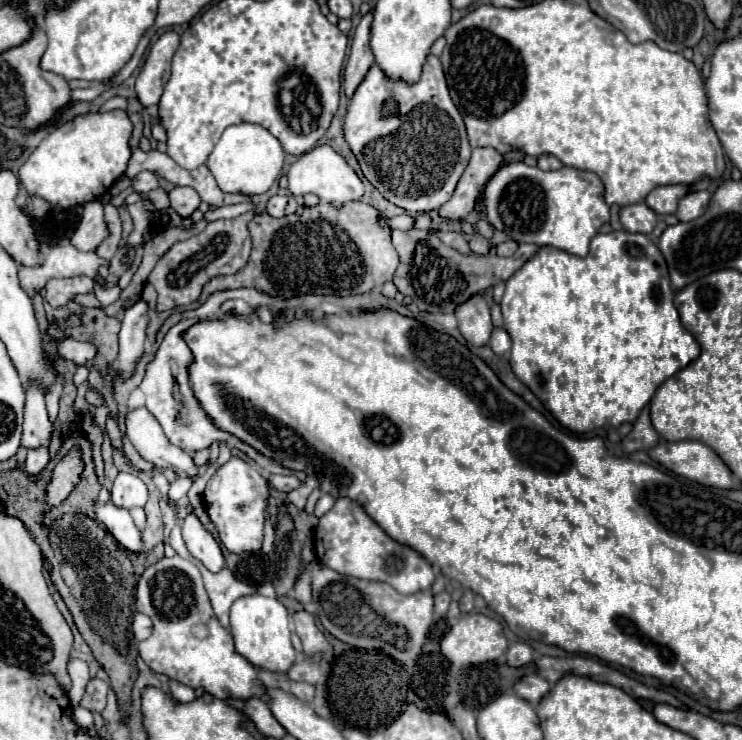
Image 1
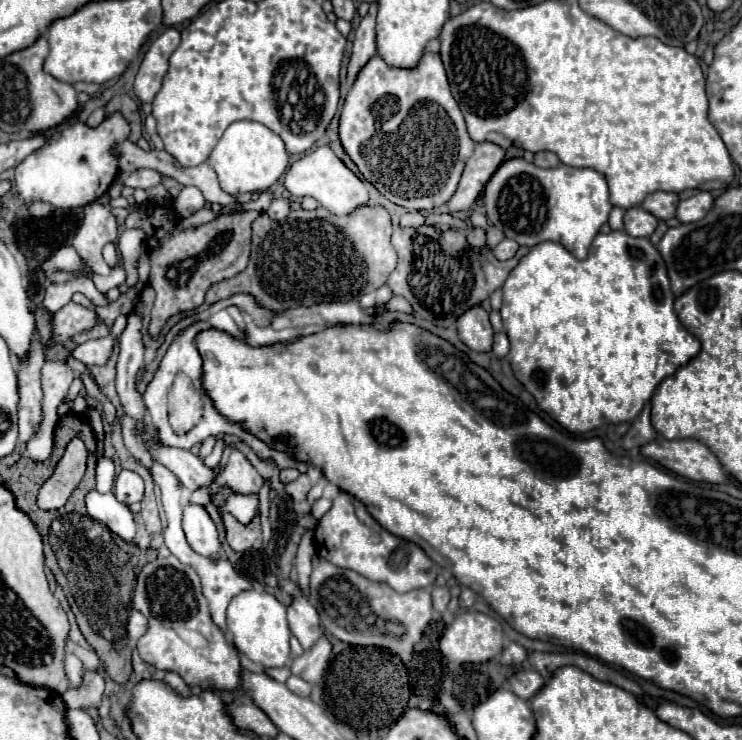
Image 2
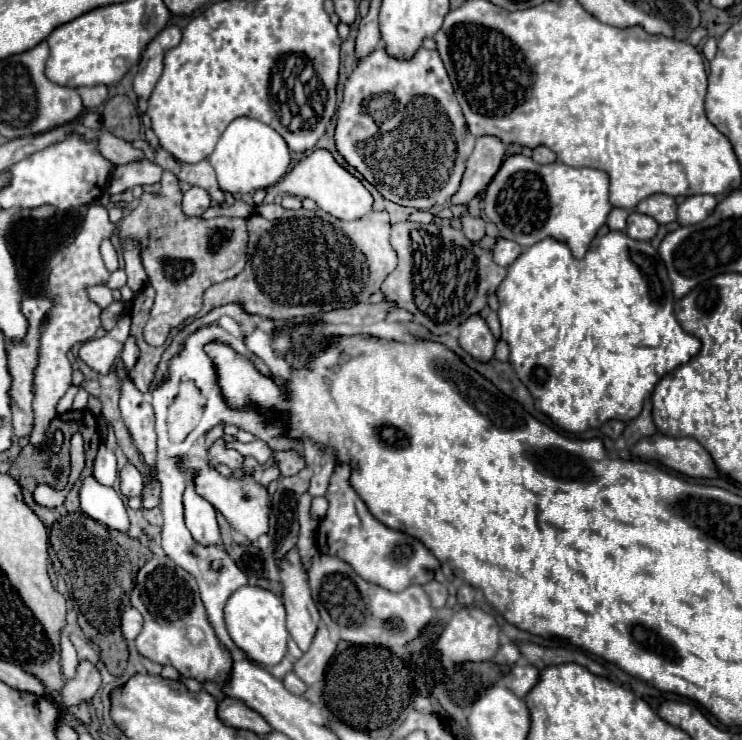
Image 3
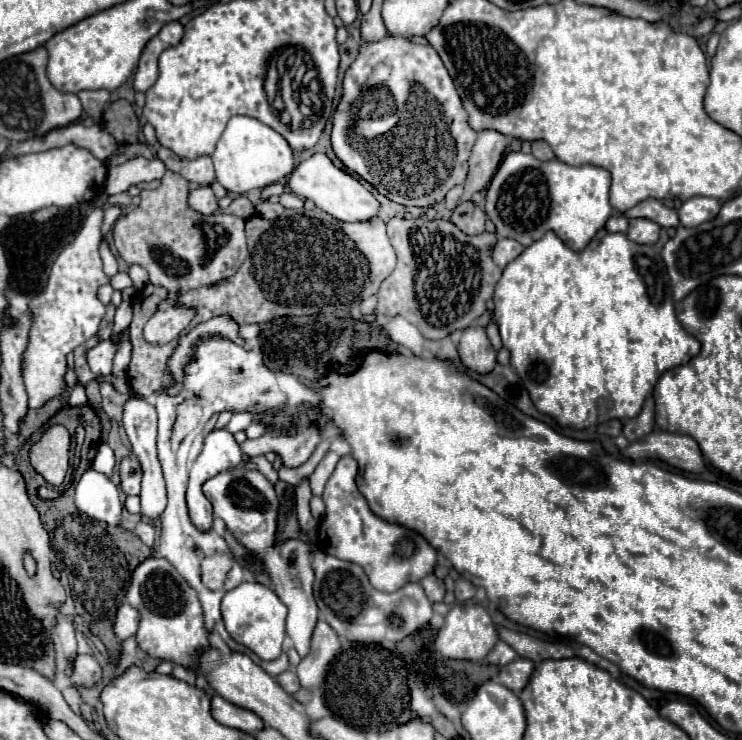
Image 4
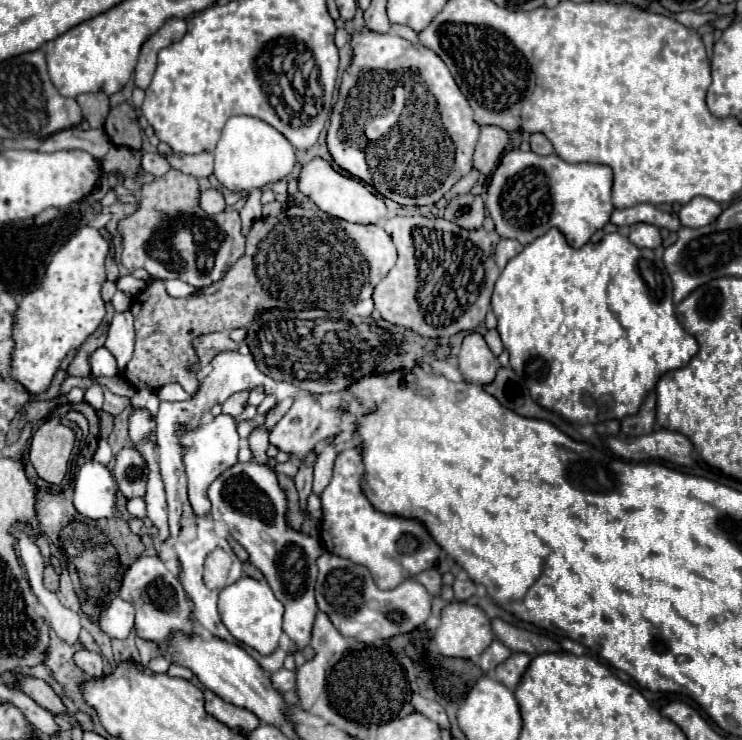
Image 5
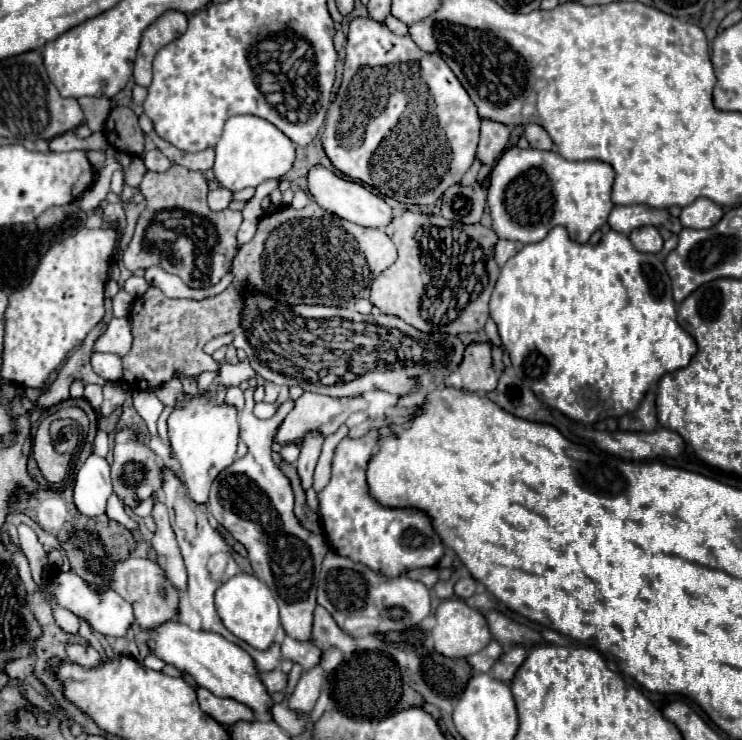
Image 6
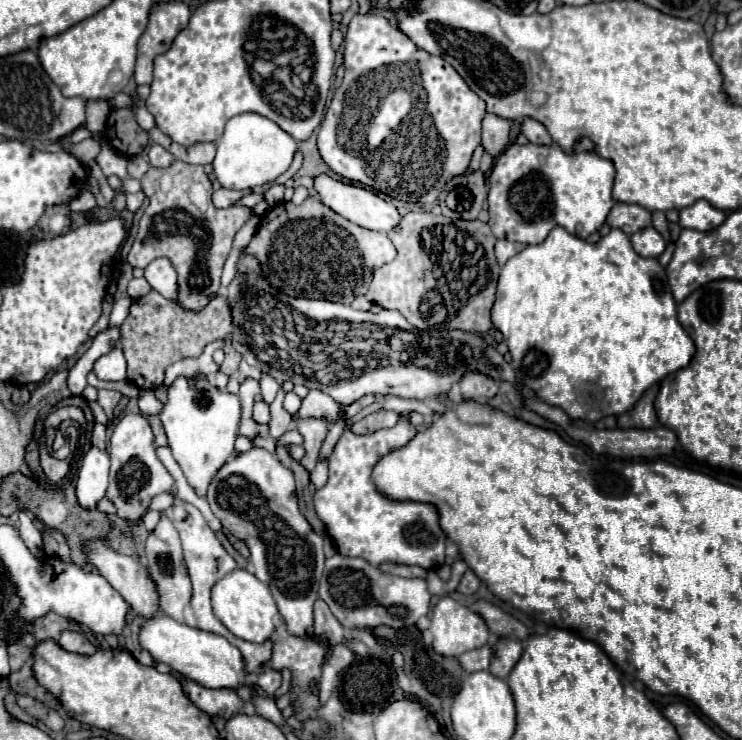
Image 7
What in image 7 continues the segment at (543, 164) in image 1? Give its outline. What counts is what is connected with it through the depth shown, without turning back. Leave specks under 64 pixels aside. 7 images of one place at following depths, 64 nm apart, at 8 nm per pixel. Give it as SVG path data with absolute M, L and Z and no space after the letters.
M524 118L524 122L522 122L522 134L530 142L534 142L534 144L552 144L552 138L550 138L548 130L538 120Z

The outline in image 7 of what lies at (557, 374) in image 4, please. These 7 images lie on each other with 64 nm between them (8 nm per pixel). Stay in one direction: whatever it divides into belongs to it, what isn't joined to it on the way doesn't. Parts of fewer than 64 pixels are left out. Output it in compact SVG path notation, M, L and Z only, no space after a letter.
M556 226L552 228L552 232L548 234L548 238L542 244L534 244L534 246L526 246L522 252L518 252L516 256L512 256L498 278L498 292L496 292L496 302L492 306L492 322L494 326L504 334L508 350L512 354L512 368L516 370L516 376L530 388L534 390L534 394L544 400L546 404L552 406L560 406L570 418L580 418L586 422L596 422L604 416L618 416L622 412L628 412L638 398L646 392L646 388L650 388L652 384L660 382L662 378L666 378L668 374L686 368L696 352L696 346L692 344L690 336L684 332L684 328L678 322L676 316L676 302L672 298L672 292L668 288L668 278L664 268L660 266L660 262L656 258L642 258L634 252L630 238L620 232L620 230L612 230L610 234L606 234L604 238L600 238L596 244L590 244L582 238L576 238L572 234L568 234L564 228Z

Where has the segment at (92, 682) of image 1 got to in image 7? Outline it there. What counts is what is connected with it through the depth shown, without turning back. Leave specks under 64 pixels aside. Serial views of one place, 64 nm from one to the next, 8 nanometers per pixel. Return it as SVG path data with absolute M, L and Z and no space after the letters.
M62 630L58 642L68 652L80 652L80 654L96 652L96 646L82 632L76 632L76 630Z

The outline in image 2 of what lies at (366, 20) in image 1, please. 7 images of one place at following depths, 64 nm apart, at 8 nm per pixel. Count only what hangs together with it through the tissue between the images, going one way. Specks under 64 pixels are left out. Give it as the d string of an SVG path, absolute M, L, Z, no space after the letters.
M372 2L368 14L362 18L356 30L352 58L348 64L348 84L352 84L356 72L360 72L360 68L376 54L376 12L378 12L378 2Z

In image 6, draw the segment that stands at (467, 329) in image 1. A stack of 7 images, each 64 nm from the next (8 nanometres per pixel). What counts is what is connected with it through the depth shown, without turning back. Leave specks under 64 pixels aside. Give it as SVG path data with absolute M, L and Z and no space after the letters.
M474 342L468 346L464 362L460 364L460 376L462 376L462 388L468 392L486 394L496 388L500 374L492 368L488 344Z

